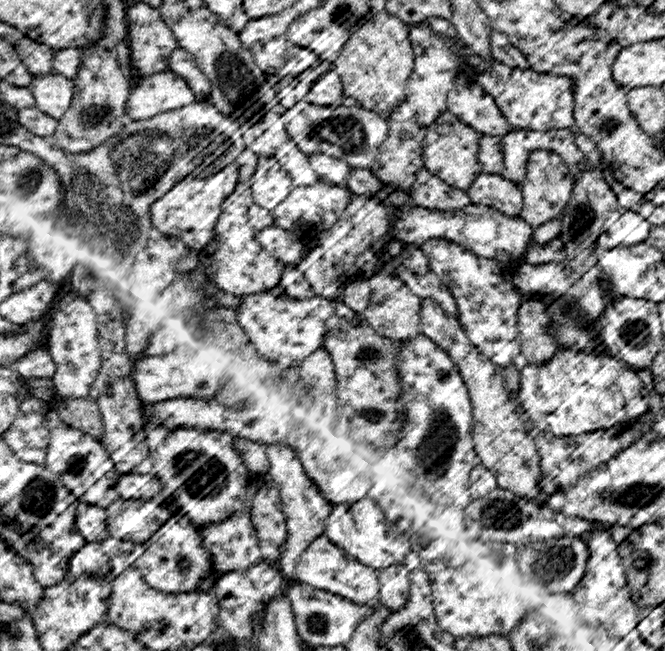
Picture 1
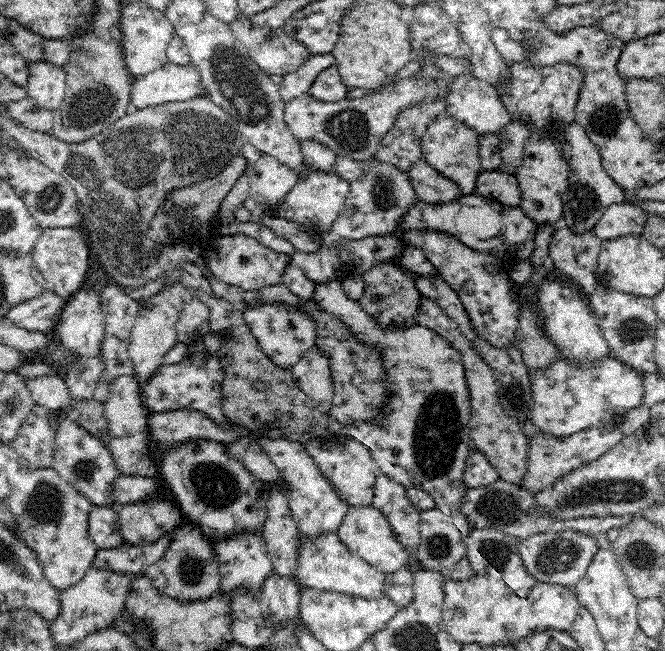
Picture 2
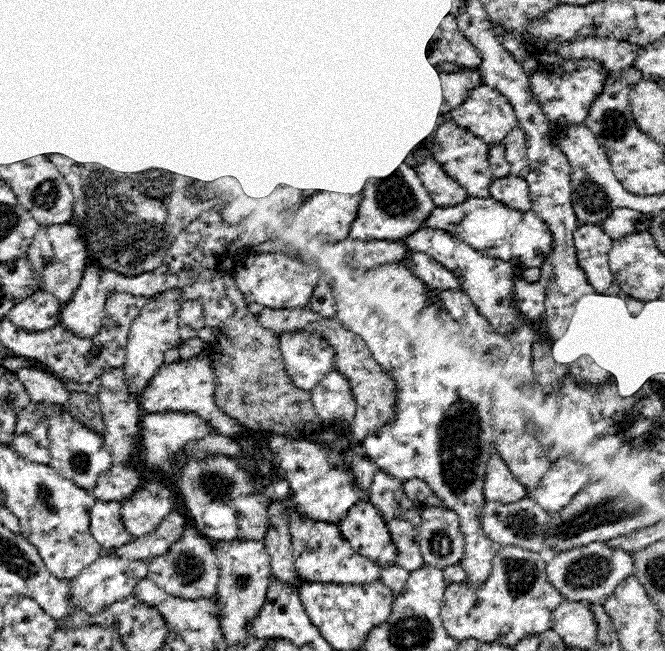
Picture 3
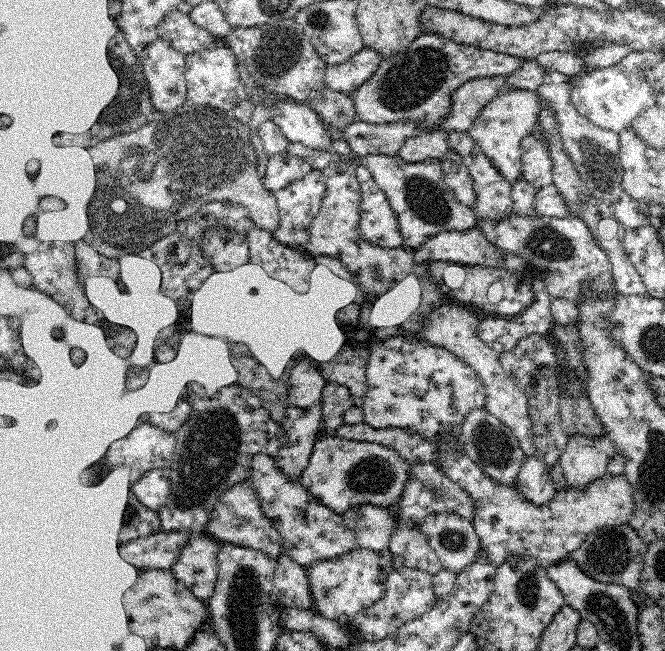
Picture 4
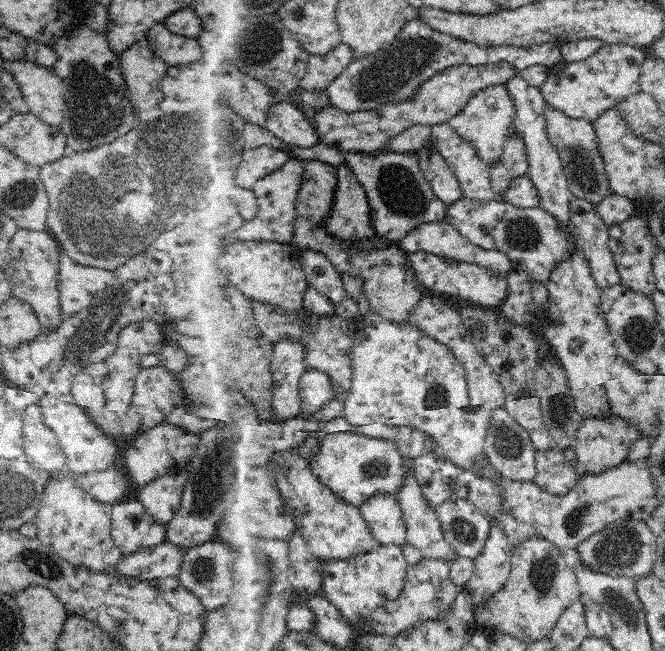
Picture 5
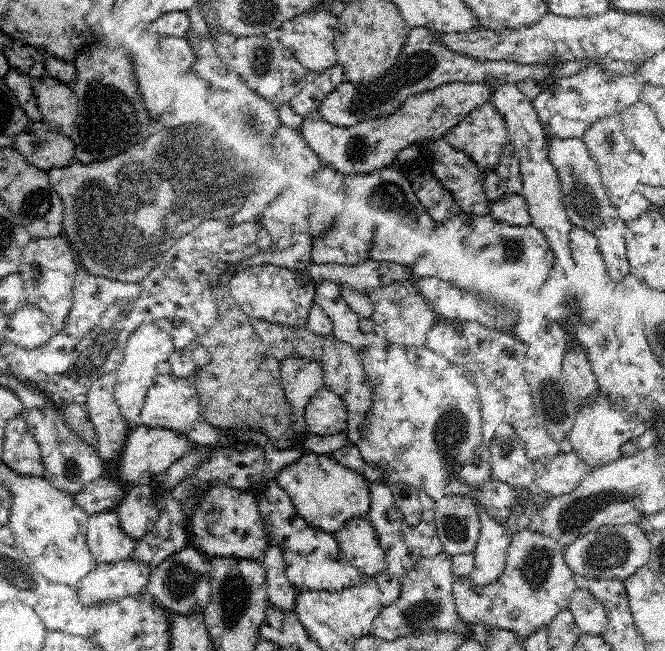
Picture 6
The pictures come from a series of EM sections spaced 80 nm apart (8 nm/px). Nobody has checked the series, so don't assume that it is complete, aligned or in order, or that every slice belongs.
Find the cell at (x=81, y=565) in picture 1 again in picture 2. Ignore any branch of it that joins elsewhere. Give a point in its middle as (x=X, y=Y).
(x=130, y=559)

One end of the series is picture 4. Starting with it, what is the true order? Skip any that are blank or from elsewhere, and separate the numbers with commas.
4, 5, 6, 3, 2, 1

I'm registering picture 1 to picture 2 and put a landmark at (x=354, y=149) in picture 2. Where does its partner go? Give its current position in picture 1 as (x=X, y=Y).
(x=360, y=155)

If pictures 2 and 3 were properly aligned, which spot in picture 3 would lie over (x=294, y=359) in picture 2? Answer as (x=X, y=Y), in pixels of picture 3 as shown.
(x=314, y=377)

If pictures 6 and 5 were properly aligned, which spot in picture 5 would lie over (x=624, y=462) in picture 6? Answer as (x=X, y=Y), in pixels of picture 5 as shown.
(x=625, y=462)

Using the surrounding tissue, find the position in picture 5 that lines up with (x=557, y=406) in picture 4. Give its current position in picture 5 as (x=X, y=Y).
(x=575, y=397)

